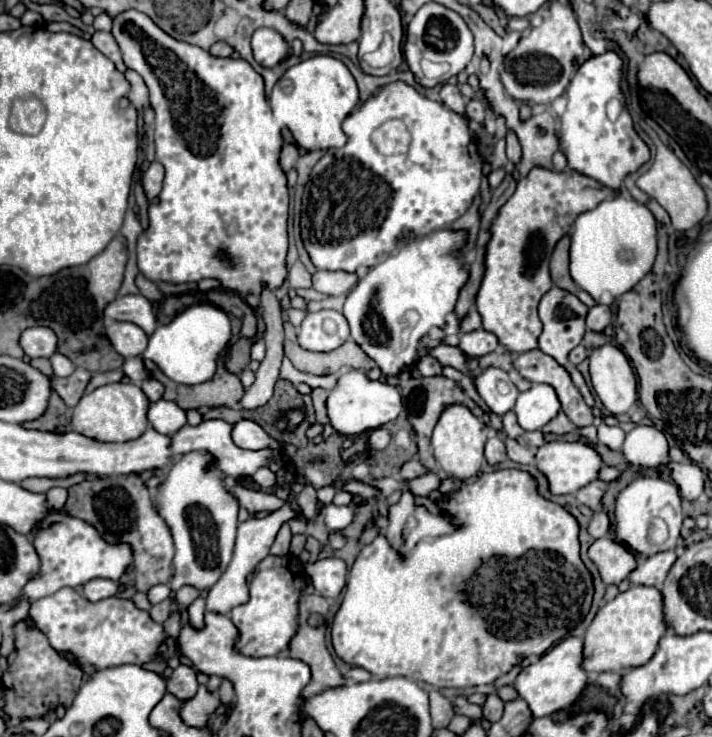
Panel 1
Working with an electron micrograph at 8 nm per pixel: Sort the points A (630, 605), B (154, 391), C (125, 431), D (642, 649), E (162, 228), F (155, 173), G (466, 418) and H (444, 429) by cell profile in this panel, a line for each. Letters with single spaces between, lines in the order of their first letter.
A D
B
C
E
F
G H

